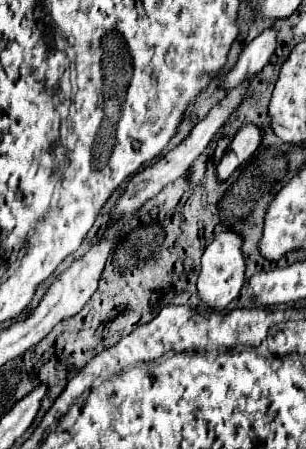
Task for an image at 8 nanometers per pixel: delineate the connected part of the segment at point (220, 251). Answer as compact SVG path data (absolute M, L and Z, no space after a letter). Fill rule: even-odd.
M236 232L218 234L202 254L202 270L198 276L200 298L214 308L226 308L240 292L244 280L244 258L242 258L242 236Z

